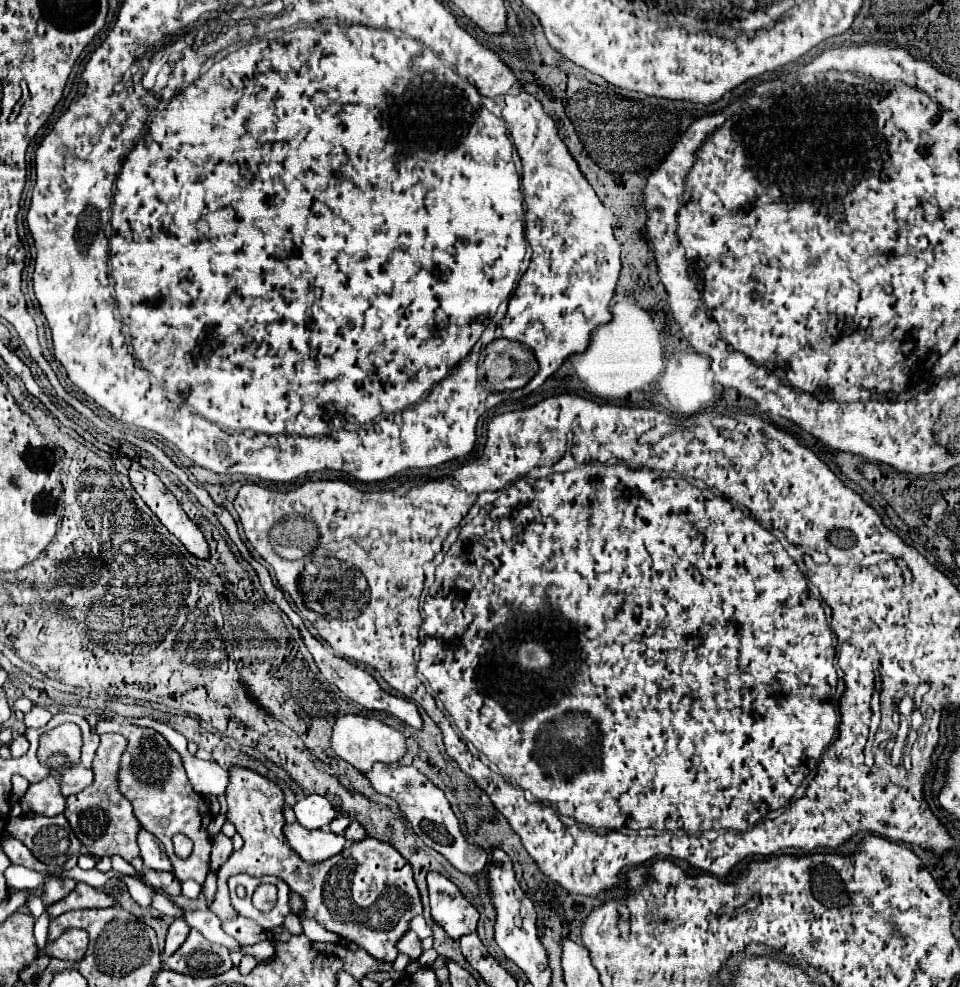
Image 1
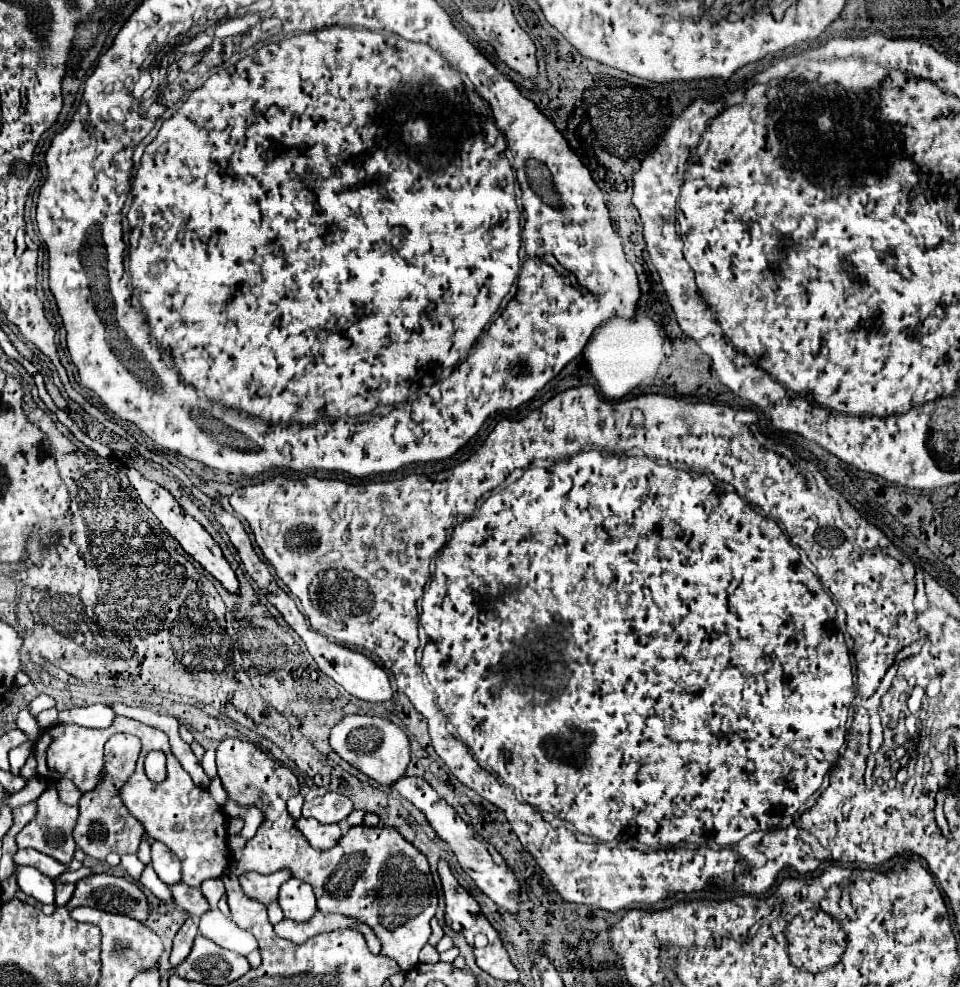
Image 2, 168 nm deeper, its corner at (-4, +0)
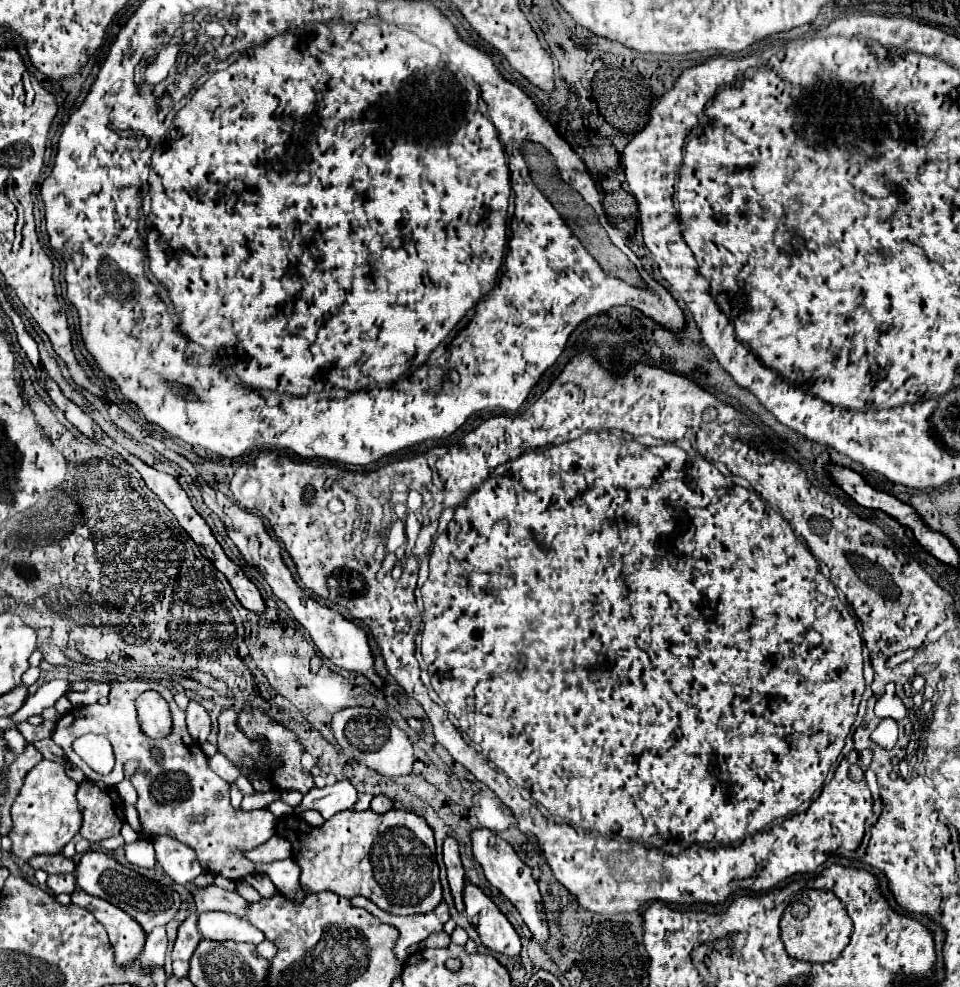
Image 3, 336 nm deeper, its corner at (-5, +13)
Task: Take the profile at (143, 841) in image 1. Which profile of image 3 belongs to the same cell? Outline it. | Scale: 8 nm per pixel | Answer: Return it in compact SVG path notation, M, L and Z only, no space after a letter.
M160 836L154 838L154 848L156 848L156 860L164 868L164 872L178 884L188 884L192 882L198 874L204 872L200 866L196 852L188 848L182 842L176 842L176 838Z

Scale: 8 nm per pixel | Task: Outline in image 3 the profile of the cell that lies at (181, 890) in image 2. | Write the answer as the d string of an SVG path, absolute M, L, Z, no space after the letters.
M210 884L210 886L204 886L204 888L194 886L190 894L196 902L198 912L224 910L224 912L232 912L232 914L238 914L238 916L244 918L244 908L248 906L248 902L242 896L238 896L236 892L222 890L216 884Z

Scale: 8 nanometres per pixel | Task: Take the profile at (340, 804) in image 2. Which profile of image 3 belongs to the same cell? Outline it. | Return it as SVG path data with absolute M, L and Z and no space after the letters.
M338 780L332 786L326 788L312 788L308 794L304 794L300 806L294 808L296 814L302 814L304 810L320 810L320 814L328 820L336 812L348 810L358 800L356 788L348 780Z

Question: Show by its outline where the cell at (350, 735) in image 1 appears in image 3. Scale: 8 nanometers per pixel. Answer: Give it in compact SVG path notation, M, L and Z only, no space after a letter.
M356 706L336 712L332 718L332 732L338 744L348 754L352 754L360 764L376 770L378 774L396 778L412 772L412 764L414 764L412 742L388 716L382 716L376 708Z

